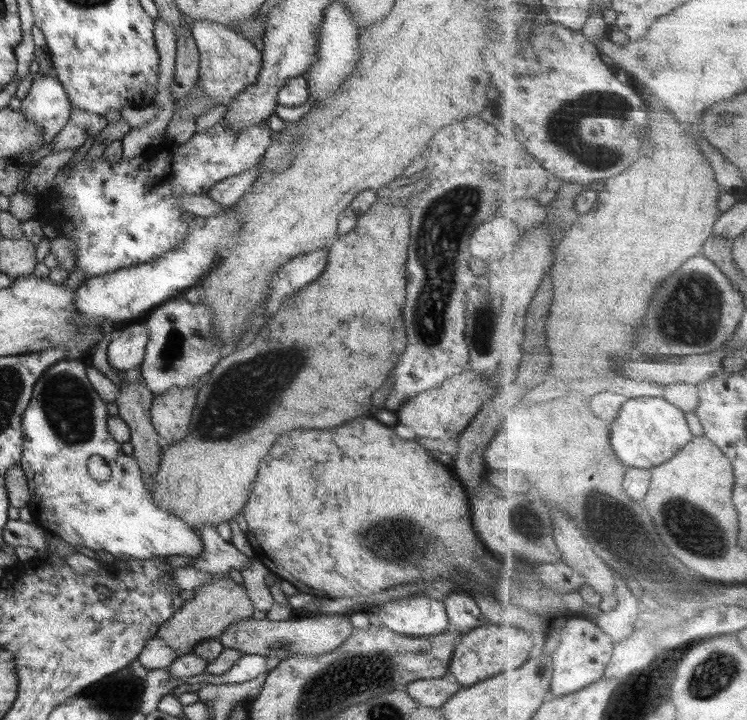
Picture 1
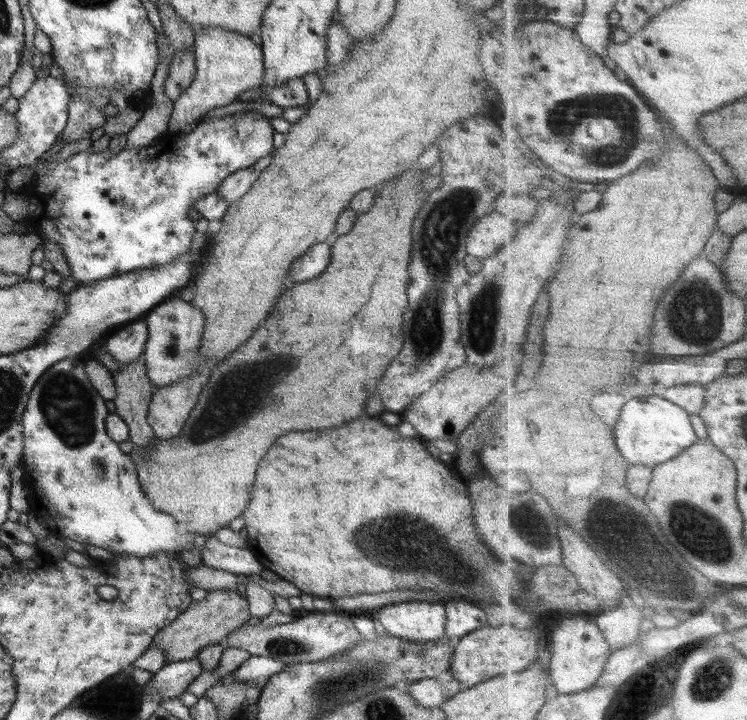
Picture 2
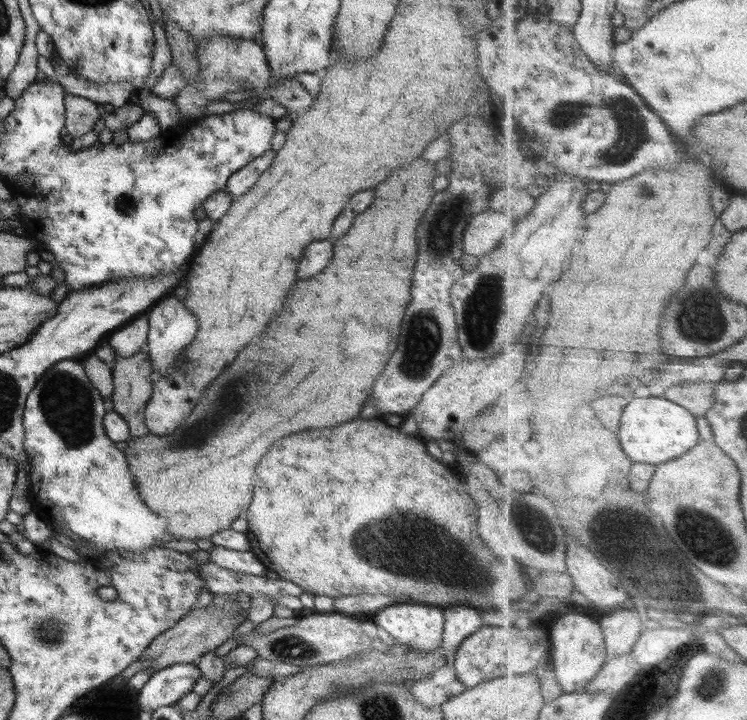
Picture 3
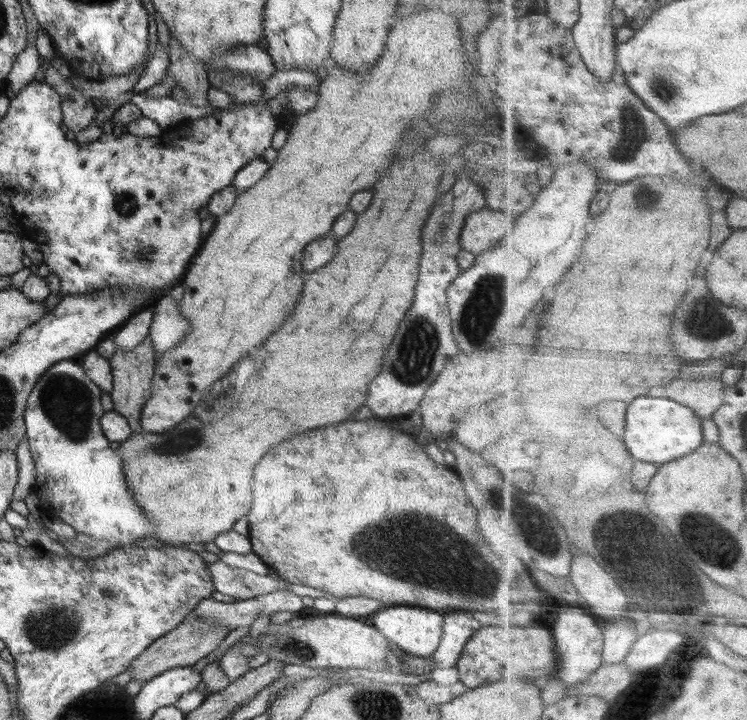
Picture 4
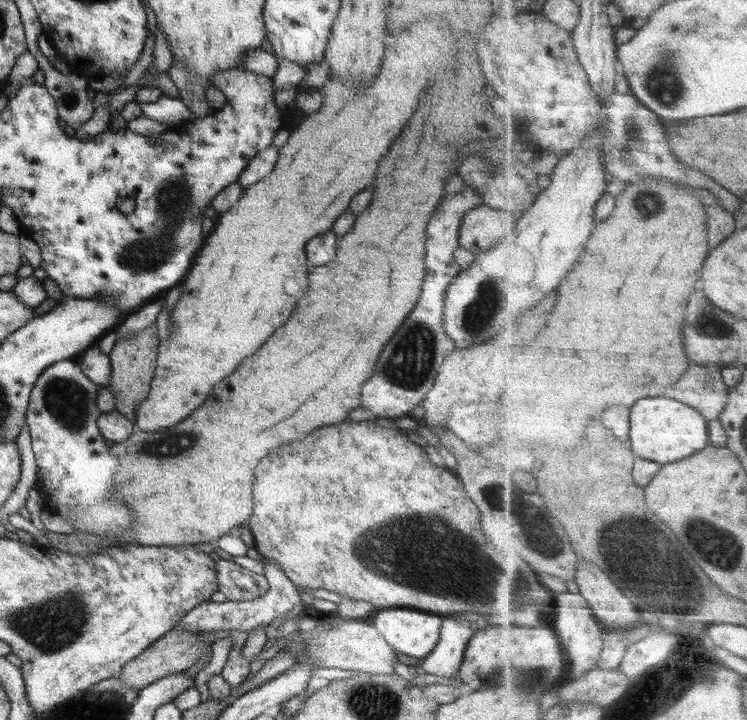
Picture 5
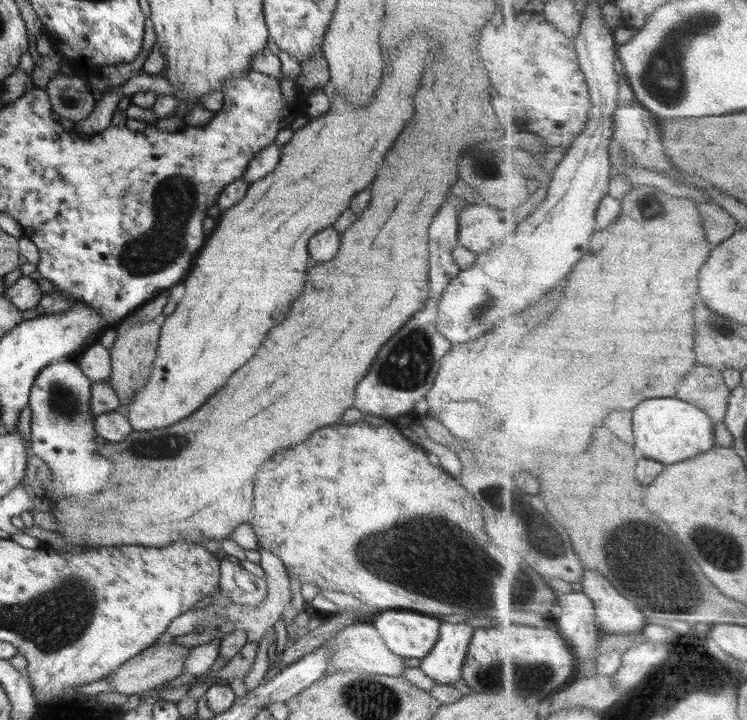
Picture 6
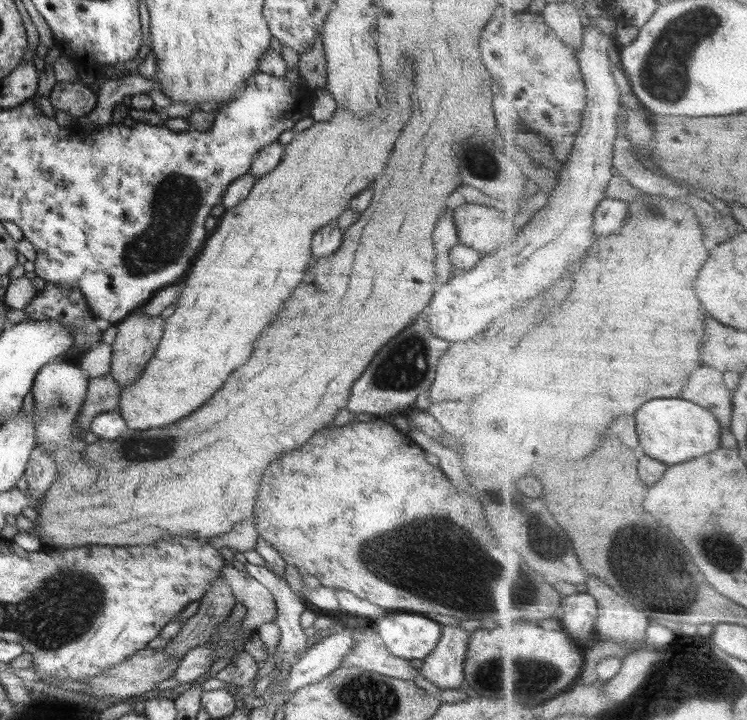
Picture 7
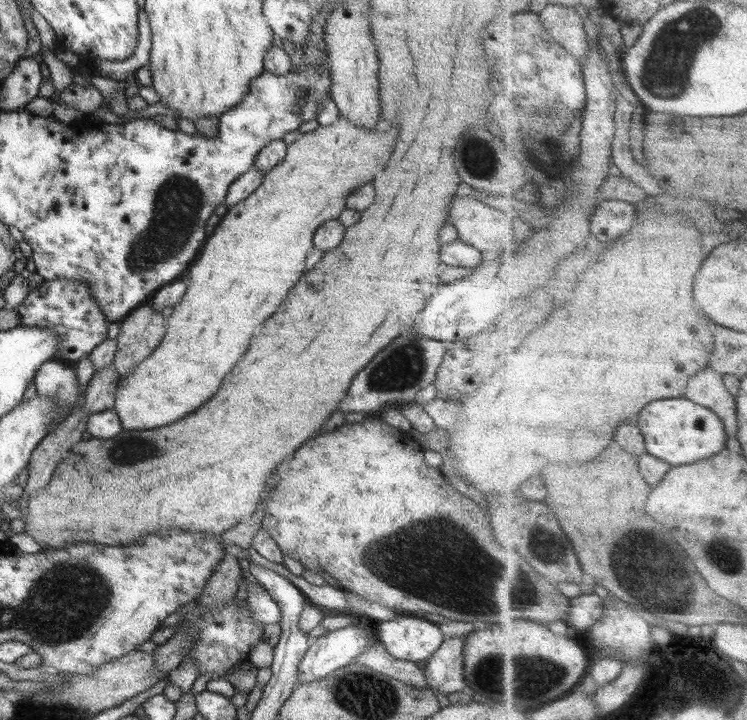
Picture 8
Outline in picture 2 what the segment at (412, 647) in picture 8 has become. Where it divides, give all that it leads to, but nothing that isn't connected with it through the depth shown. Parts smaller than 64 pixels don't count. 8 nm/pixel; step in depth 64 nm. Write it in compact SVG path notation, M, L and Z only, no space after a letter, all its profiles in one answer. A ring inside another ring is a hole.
M442 602L390 603L378 610L378 621L389 634L408 642L438 642L446 634L445 605Z

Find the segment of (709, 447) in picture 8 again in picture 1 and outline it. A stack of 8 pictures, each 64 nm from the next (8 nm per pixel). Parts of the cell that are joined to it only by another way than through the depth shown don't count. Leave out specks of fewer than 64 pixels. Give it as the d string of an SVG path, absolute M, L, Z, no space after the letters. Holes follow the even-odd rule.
M663 396L629 400L612 428L612 444L629 467L653 469L672 460L695 439L686 411Z

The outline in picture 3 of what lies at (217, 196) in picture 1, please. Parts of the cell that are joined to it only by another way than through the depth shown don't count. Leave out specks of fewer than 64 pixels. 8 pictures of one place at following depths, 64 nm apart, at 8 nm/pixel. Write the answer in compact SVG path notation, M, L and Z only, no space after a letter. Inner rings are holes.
M269 149L263 156L248 162L248 165L228 178L225 190L228 195L232 195L232 201L252 189L256 180L259 180L260 176L272 166L274 158L276 158L276 151Z

